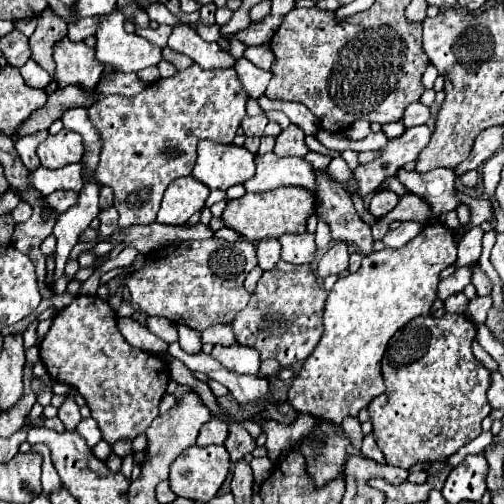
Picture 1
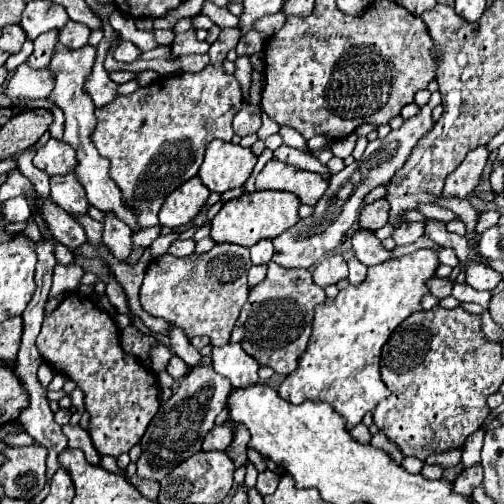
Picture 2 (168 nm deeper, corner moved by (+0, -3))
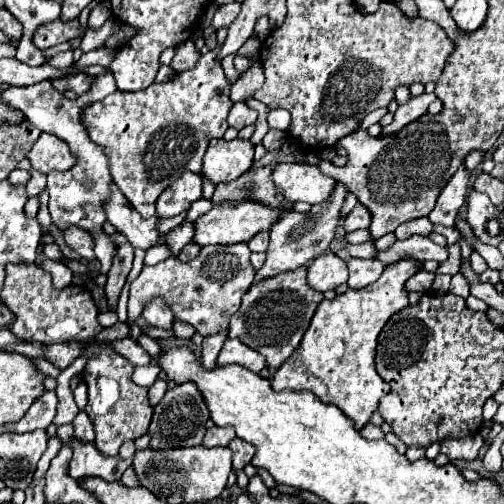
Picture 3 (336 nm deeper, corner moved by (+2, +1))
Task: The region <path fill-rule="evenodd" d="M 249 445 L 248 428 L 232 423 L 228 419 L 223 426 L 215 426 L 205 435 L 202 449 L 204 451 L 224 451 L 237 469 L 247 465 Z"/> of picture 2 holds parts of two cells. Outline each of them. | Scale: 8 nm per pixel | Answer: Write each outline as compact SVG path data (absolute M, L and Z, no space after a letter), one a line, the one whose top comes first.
M228 419L224 426L228 426L233 433L231 444L224 450L227 457L229 457L234 466L240 468L240 466L246 466L248 462L248 447L250 445L250 435L248 428L238 425L238 423L232 423Z
M215 426L206 435L202 442L204 451L224 451L231 444L233 433L228 426Z

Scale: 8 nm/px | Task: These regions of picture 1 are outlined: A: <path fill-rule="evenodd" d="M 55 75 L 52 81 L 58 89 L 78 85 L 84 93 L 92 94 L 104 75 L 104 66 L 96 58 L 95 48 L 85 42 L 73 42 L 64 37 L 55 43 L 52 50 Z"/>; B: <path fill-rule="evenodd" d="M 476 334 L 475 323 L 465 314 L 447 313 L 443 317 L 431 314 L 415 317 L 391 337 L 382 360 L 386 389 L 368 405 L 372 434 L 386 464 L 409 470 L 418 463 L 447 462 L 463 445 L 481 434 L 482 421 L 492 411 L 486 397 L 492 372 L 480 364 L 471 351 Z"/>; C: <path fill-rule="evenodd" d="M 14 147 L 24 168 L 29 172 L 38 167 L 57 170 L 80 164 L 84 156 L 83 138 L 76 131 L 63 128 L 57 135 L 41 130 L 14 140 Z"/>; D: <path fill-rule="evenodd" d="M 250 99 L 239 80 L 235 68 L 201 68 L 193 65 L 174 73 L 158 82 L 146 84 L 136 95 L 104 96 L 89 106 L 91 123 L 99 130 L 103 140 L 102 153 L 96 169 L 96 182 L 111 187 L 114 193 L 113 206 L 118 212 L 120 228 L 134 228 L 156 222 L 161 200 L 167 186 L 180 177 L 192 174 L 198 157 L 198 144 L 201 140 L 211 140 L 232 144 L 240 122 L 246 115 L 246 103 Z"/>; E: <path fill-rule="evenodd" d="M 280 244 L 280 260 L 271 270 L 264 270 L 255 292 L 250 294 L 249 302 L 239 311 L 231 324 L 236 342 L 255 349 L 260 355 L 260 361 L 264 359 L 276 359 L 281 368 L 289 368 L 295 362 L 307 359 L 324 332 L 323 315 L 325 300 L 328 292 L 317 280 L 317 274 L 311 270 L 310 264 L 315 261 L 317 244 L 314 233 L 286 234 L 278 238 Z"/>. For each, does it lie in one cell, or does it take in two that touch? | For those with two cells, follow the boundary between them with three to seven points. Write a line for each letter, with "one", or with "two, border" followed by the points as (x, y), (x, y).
A: one
B: one
C: two, border (49, 135), (36, 149), (40, 165)
D: one
E: two, border (280, 260), (293, 264), (309, 264)

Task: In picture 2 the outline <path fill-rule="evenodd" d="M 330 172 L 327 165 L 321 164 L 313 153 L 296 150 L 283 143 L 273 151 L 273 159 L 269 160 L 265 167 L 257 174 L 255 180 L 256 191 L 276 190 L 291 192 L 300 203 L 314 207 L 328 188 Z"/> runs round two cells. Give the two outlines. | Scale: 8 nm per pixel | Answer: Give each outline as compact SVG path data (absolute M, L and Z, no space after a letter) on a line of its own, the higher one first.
M283 143L277 150L273 151L273 158L285 162L295 168L301 168L301 170L308 170L308 172L315 172L322 174L324 177L330 177L330 172L327 169L327 165L321 164L313 153L309 153L302 150L296 150L291 146Z
M273 158L257 174L255 188L256 191L291 192L300 203L314 207L327 191L328 179L322 174L301 170Z

